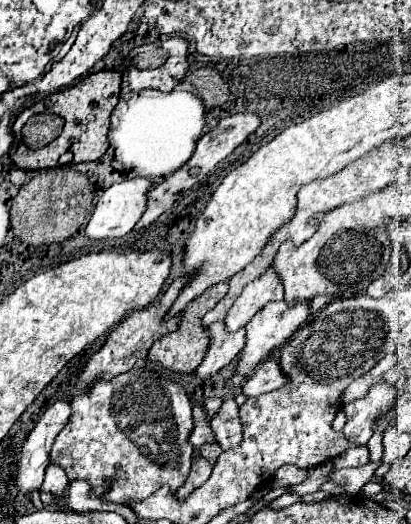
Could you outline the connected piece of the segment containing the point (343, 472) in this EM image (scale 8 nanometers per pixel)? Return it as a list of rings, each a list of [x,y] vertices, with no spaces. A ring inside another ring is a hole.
[[[370,462],[366,465],[355,468],[336,469],[330,474],[330,481],[340,483],[345,489],[345,493],[357,495],[362,487],[369,482],[375,470],[382,462]]]

